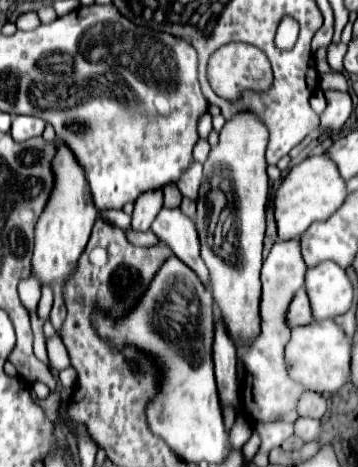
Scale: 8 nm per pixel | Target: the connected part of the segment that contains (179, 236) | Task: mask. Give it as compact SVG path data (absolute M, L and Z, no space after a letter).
M161 208L151 224L151 232L209 286L209 270L199 256L199 238L191 218L187 218L179 208Z

